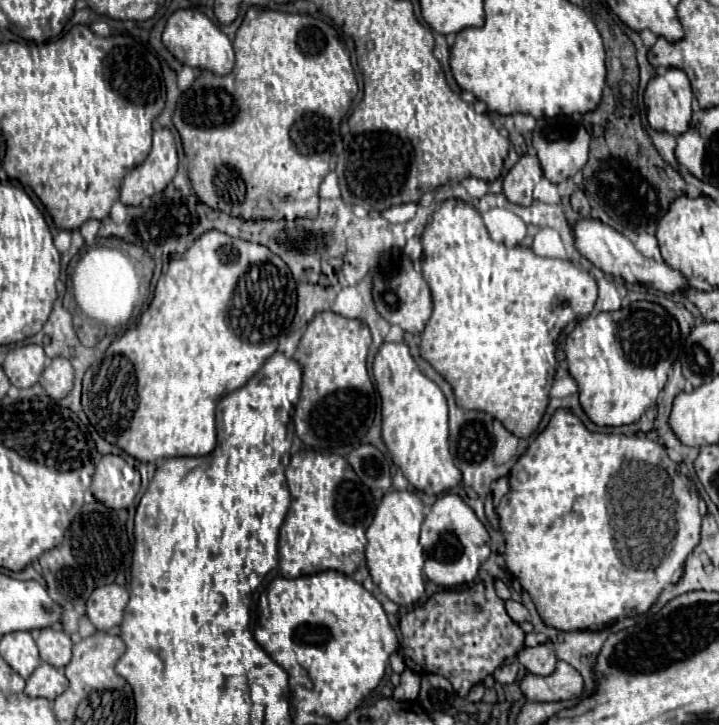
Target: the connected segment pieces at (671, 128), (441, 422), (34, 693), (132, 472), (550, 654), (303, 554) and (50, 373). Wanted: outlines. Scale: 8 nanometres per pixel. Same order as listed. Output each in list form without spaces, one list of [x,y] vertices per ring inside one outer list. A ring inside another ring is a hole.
[[[665,69],[657,73],[645,91],[647,121],[655,131],[681,135],[691,123],[691,85],[681,69]]]
[[[383,343],[373,361],[373,375],[381,395],[381,435],[393,463],[411,487],[427,495],[453,489],[461,481],[461,471],[449,453],[447,399],[441,389],[419,371],[405,343]]]
[[[41,663],[29,675],[27,685],[25,685],[25,695],[29,695],[29,697],[45,697],[45,699],[53,701],[67,687],[69,687],[69,681],[65,679],[65,673],[61,669],[55,669],[49,663]]]
[[[103,455],[95,467],[91,493],[105,507],[127,509],[135,503],[141,487],[139,471],[121,455]]]
[[[537,645],[537,647],[525,647],[519,655],[517,655],[519,663],[533,675],[551,675],[555,671],[555,651],[547,645]]]
[[[299,451],[291,455],[285,477],[291,491],[291,507],[278,539],[280,575],[301,577],[327,569],[351,575],[365,561],[365,531],[375,513],[369,489],[357,479],[349,463],[335,453]]]
[[[63,357],[53,359],[49,367],[43,371],[39,383],[49,397],[63,399],[73,389],[73,367],[69,359],[63,359]]]

